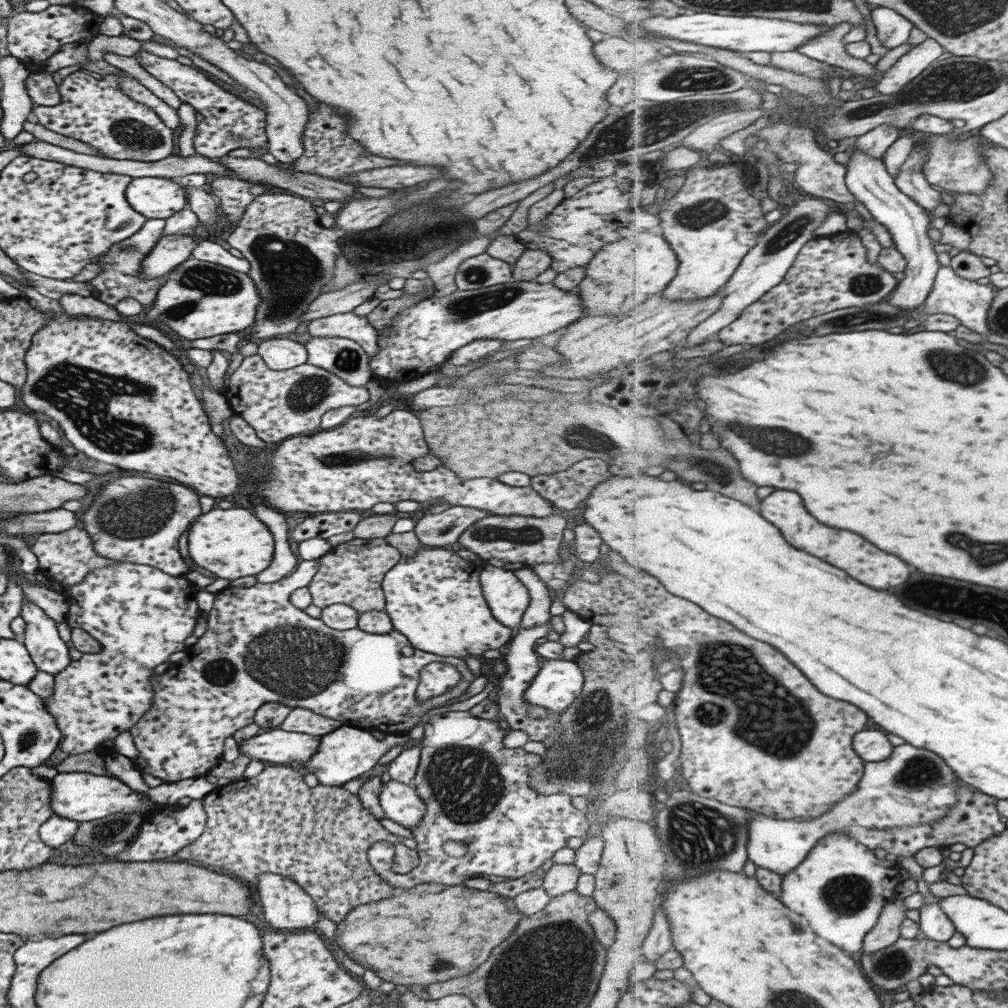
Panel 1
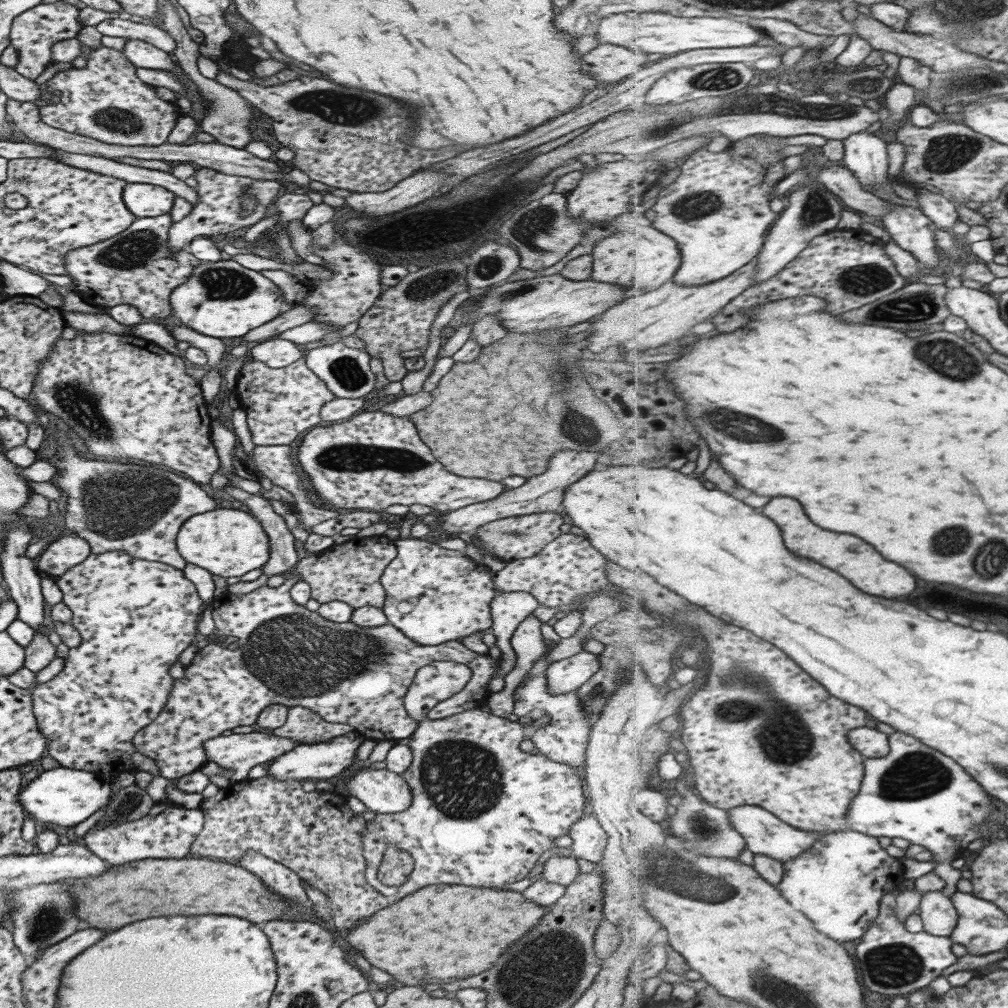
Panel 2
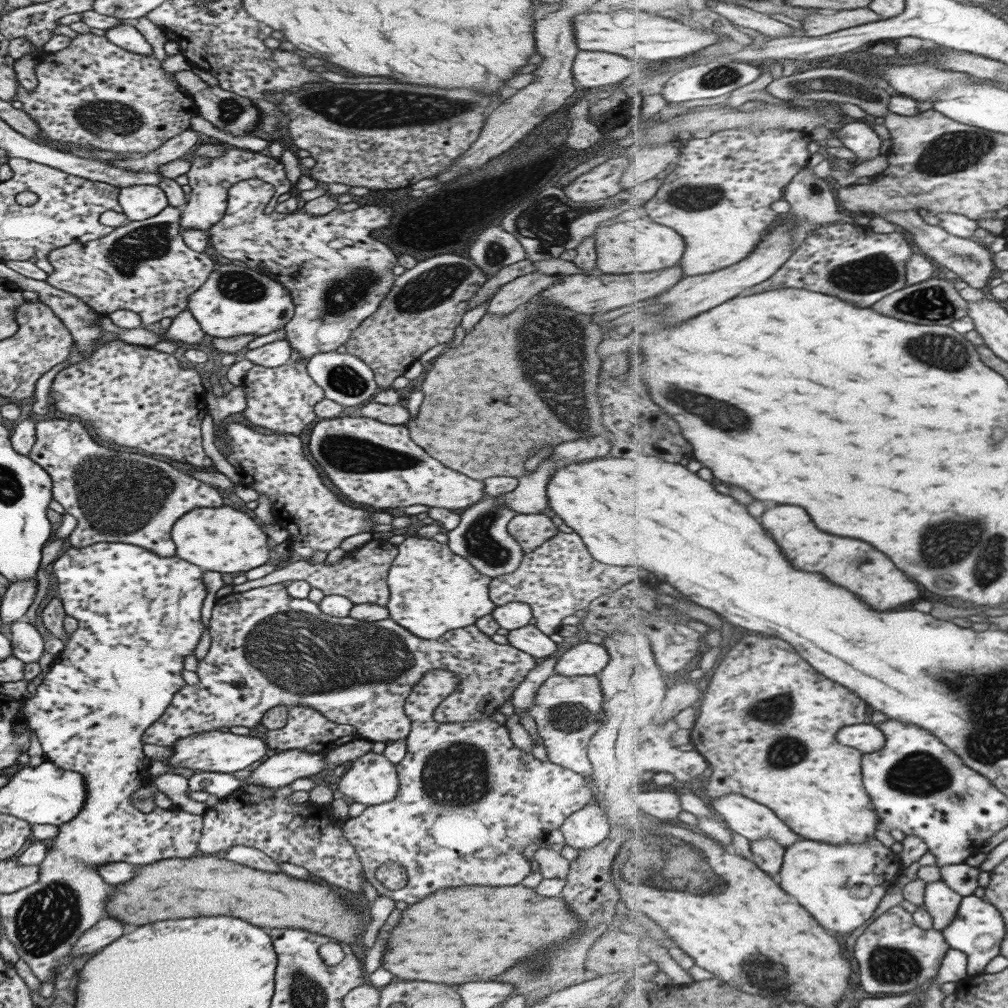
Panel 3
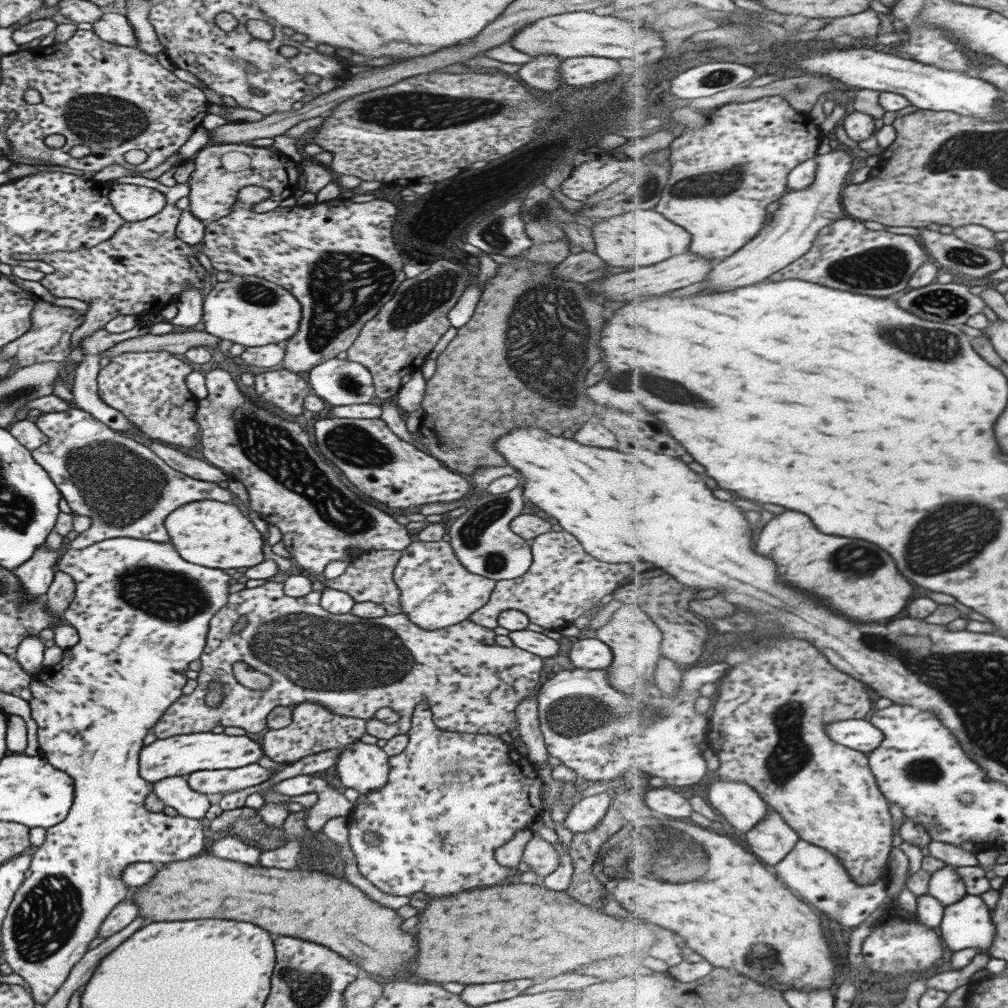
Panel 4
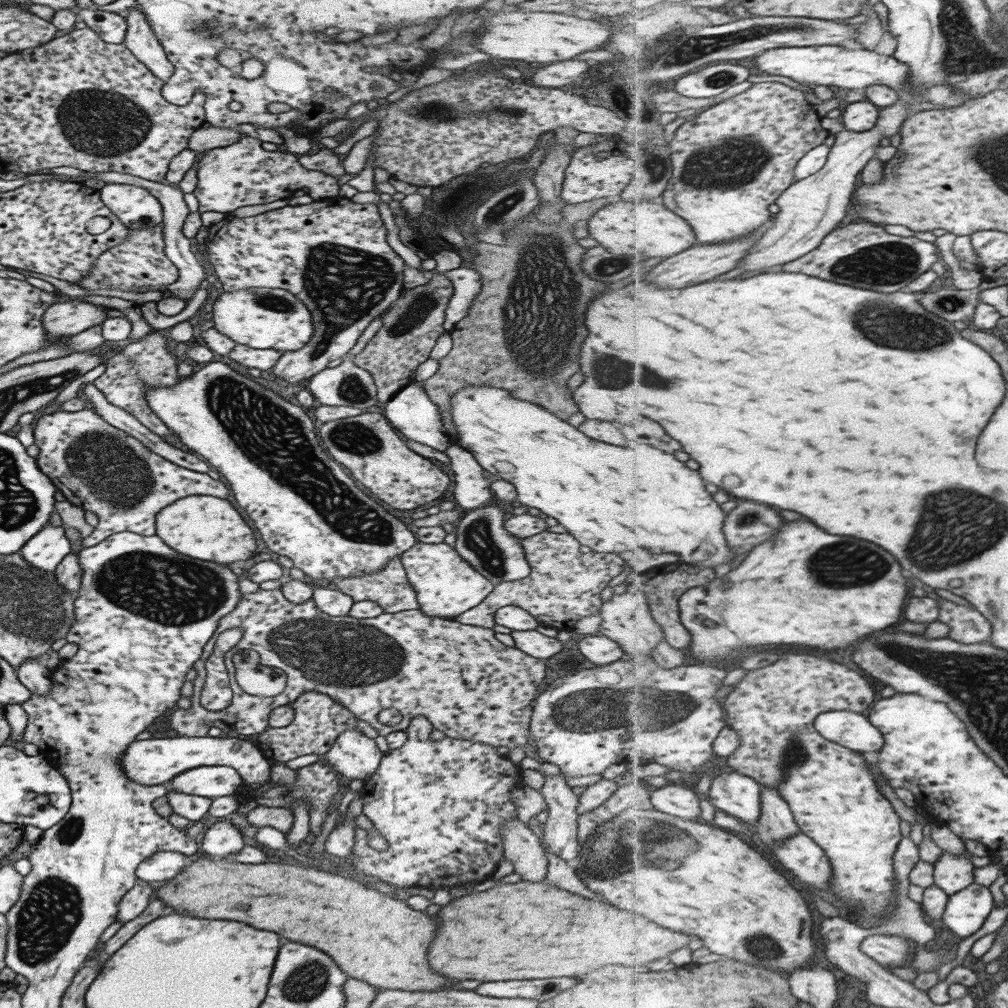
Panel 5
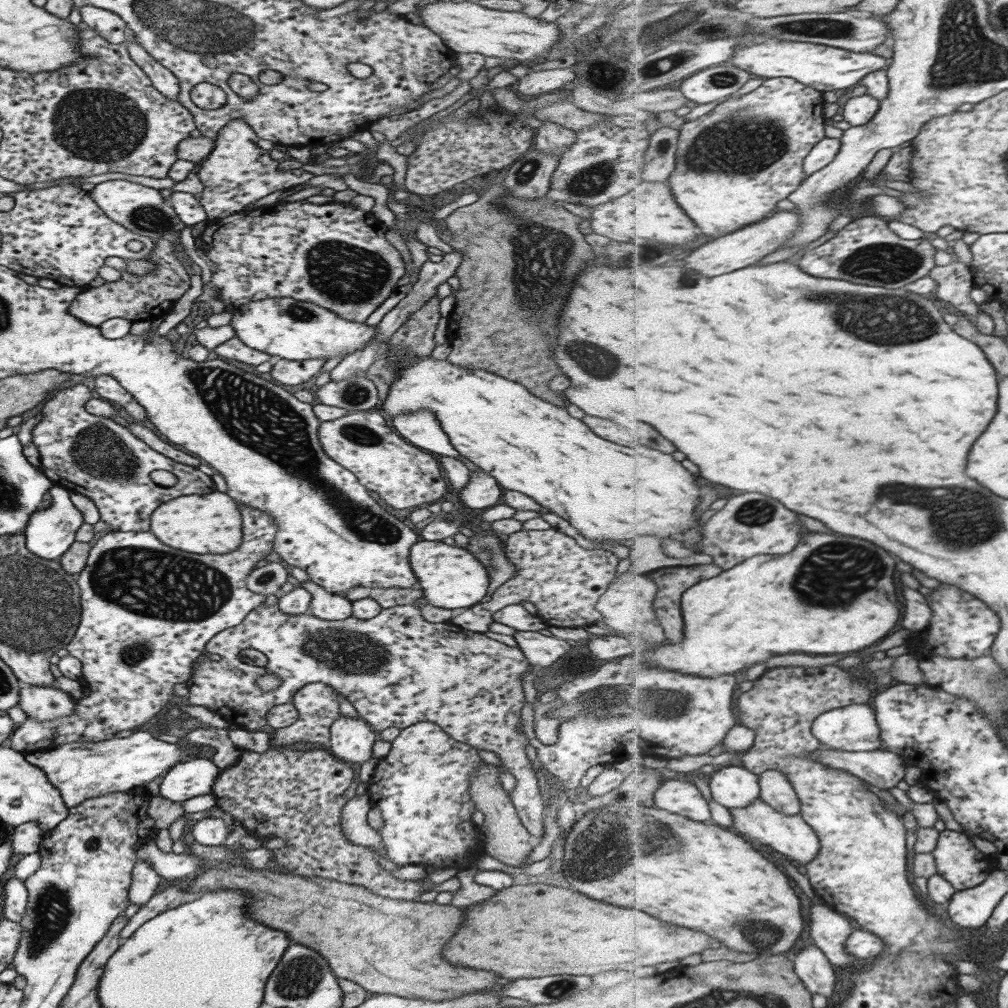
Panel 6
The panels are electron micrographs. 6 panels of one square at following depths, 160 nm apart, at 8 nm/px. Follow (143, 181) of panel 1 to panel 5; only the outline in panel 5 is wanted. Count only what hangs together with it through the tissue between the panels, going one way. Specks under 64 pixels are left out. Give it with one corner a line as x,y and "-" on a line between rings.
105,183
98,191
101,202
128,229
143,230
147,226
162,224
159,201
144,188

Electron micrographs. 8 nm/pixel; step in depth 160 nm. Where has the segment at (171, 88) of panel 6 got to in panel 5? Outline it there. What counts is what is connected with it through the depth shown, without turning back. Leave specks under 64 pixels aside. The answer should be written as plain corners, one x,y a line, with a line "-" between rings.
129,9
123,17
126,20
126,31
122,43
147,70
161,78
164,83
172,75
173,67
147,21
137,9

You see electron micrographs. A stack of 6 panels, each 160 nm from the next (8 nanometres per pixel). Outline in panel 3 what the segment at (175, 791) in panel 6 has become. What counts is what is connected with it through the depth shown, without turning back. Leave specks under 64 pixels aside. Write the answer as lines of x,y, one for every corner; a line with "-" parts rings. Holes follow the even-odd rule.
284,750
268,757
249,772
246,784
277,788
290,785
293,780
317,774
325,766
324,753
303,750
-
196,772
188,778
187,788
191,792
207,792
221,799
227,798
239,786
240,782
231,773

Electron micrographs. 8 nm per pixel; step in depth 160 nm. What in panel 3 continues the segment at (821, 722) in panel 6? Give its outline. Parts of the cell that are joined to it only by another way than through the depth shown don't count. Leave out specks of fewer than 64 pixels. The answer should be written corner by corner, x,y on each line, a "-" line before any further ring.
859,723
839,730
839,742
843,742
845,746
853,746
864,753
874,753
886,745
886,734
879,726

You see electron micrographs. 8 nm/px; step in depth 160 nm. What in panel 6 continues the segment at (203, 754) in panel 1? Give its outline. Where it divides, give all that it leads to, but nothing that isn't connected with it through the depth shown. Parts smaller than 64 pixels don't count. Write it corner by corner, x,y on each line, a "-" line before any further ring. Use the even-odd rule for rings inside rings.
262,603
248,612
239,625
223,630
207,641
201,655
191,664
188,693
183,701
193,706
204,706
219,714
229,725
235,724
246,731
257,731
265,726
266,714
271,707
290,702
295,691
303,685
323,683
330,686
339,698
345,697
359,718
375,732
387,727
401,730
416,722
432,722
440,726
449,738
478,750
489,750
498,756
500,763
514,776
516,782
508,794
516,815
537,843
544,830
542,798
537,779
525,757
523,746
528,744
528,740
522,731
515,731
521,706
525,702
521,674
535,669
517,647
506,646
483,633
465,631
451,622
427,622
420,615
420,610
413,605
380,609
373,618
367,620
350,616
343,620
327,621
315,618
307,612
283,614
276,604
269,607
-
245,648
259,650
267,658
267,663
259,667
240,661
239,652
-
209,653
216,654
219,658
211,661
208,659
-
266,672
274,674
280,680
273,690
267,692
256,683
256,678

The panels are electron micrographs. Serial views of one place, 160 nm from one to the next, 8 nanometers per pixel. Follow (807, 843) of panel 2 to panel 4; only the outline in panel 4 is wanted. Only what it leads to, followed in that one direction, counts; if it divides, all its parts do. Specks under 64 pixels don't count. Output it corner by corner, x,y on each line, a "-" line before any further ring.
724,780
713,782
710,803
739,831
749,833
770,813
771,806
749,783

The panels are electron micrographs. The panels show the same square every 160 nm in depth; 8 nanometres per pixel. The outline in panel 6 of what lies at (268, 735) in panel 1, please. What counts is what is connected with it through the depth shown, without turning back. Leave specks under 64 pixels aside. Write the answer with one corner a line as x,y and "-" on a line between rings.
133,731
125,739
109,739
99,742
70,742
51,750
24,753
23,758
41,769
51,786
59,791
63,804
69,809
88,798
104,796
111,792
123,792
138,789
142,784
157,778
181,758
197,754
197,746
185,746
183,743
165,743
151,737
148,731

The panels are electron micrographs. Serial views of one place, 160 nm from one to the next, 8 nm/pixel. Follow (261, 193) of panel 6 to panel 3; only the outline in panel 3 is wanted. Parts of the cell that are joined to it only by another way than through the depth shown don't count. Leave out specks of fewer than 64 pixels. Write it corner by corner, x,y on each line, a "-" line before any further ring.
224,145
225,150
223,150
222,155
217,158
207,158
207,157
193,157
189,159
190,167
189,170
184,174
187,177
189,188
189,198
186,199
184,206
180,211
179,219
179,230
183,229
199,229
206,231
212,224
215,224
225,212
226,209
226,198
228,188
230,188
236,182
240,180
245,180
249,178
256,178
274,186
274,193
272,194
271,200
265,205
264,212
270,213
275,208
277,204
277,197
285,192
289,193
287,178
285,177
285,172
283,171
283,164
279,161
279,158
267,157
261,155
257,152
249,152
248,150
239,150
234,147
229,147

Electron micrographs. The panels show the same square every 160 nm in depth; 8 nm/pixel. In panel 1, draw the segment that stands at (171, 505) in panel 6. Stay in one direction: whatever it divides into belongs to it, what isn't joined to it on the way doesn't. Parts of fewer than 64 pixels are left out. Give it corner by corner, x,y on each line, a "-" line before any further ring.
231,507
229,509
217,508
217,510
209,510
205,514
201,514
193,524
189,526
187,532
187,552
189,558
209,570
211,574
215,574
217,578
225,578
225,580
235,580
242,576
253,576
257,572
261,572
263,568
267,568
273,556
274,540
272,534
265,524
261,524
248,509
242,507

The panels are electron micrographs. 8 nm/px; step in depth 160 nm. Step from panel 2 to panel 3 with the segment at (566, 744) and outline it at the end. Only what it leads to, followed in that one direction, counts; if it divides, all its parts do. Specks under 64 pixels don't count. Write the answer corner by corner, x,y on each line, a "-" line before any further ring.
552,674
536,690
534,705
528,714
535,721
537,736
546,750
548,761
563,766
584,778
592,773
586,757
590,738
601,726
603,695
596,675
561,676

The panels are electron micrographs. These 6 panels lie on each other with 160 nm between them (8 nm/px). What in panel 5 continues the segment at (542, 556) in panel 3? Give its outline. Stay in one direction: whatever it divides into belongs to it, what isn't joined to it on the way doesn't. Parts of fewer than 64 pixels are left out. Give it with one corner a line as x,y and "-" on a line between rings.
541,531
518,541
529,565
529,574
518,581
494,585
477,606
458,614
453,620
463,625
492,629
494,612
502,606
511,605
526,610
538,625
561,631
583,616
598,614
602,603
599,597
601,590
618,585
627,578
627,565
618,554
595,551
581,553
581,545
567,532

